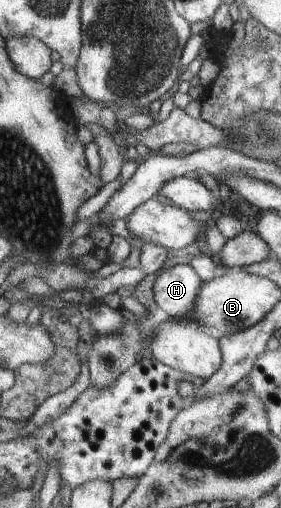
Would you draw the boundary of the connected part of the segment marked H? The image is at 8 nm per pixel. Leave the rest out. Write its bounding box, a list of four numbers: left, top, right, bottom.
[153,265,202,322]

